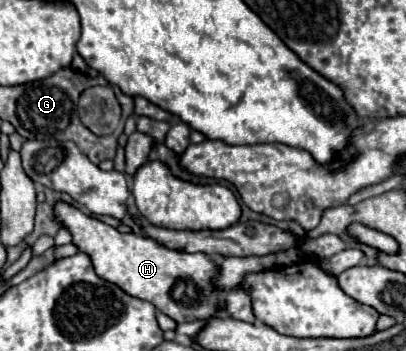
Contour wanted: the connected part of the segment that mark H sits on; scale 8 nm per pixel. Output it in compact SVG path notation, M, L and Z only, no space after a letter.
M55 202L53 214L55 220L71 232L71 242L79 248L79 252L91 256L97 276L117 284L129 296L151 302L175 322L209 318L223 308L221 294L211 286L211 278L217 274L217 266L213 260L207 258L207 254L189 254L185 250L167 248L141 234L119 232L113 226L107 226L105 222L81 212L77 206L67 202Z

